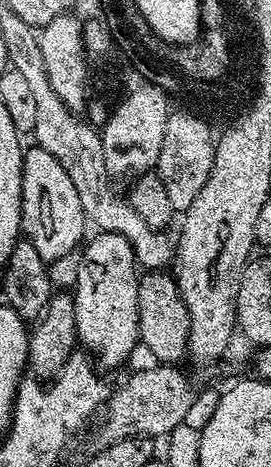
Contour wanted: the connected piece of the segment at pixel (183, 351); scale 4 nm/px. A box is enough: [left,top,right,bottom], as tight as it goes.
[138,269,190,365]

